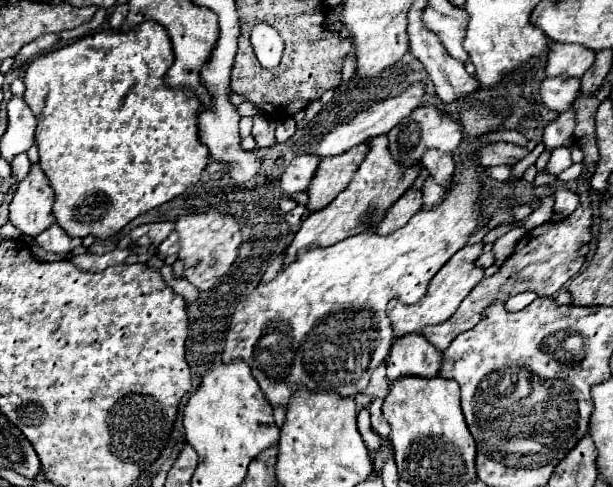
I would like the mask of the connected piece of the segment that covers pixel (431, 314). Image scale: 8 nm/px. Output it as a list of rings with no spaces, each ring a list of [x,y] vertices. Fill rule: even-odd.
[[[482,242],[478,244],[470,244],[460,248],[460,252],[456,252],[452,256],[452,260],[448,260],[448,264],[444,264],[444,268],[430,280],[428,292],[426,296],[418,302],[418,304],[394,304],[388,312],[388,318],[392,322],[392,330],[394,330],[394,338],[404,338],[408,334],[420,334],[426,326],[438,326],[442,322],[446,322],[456,308],[460,306],[460,302],[472,292],[472,288],[482,280],[484,270],[476,268],[476,258],[482,254]]]

